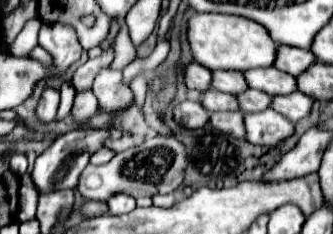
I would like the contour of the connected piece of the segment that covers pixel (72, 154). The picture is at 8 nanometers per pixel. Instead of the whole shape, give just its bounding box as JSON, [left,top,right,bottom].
[30,127,108,195]

